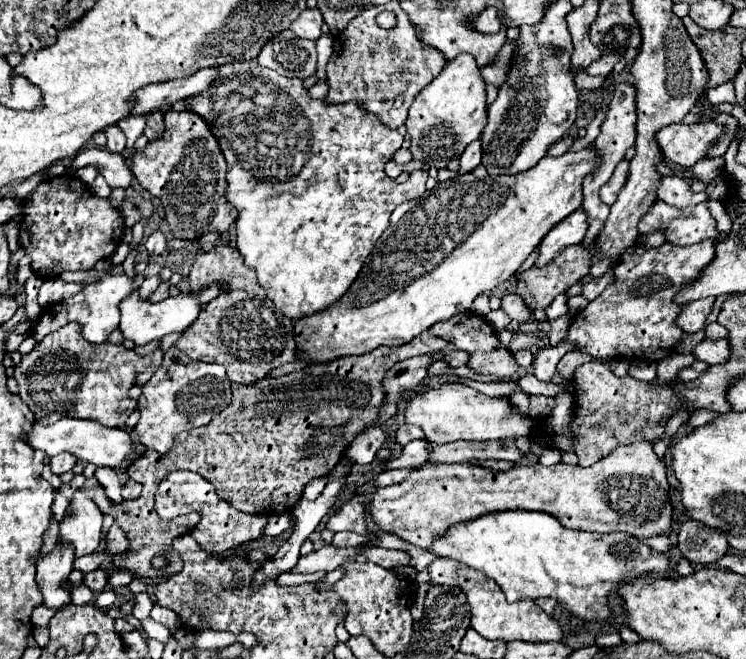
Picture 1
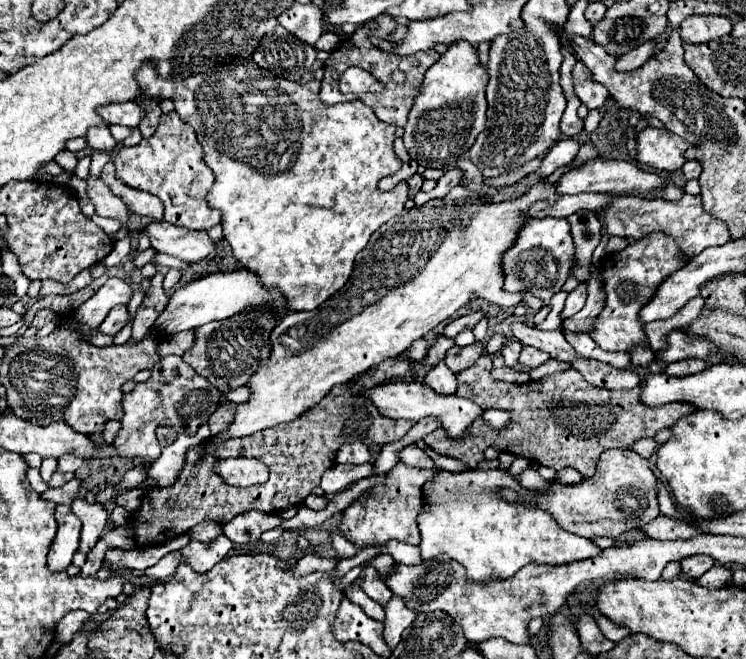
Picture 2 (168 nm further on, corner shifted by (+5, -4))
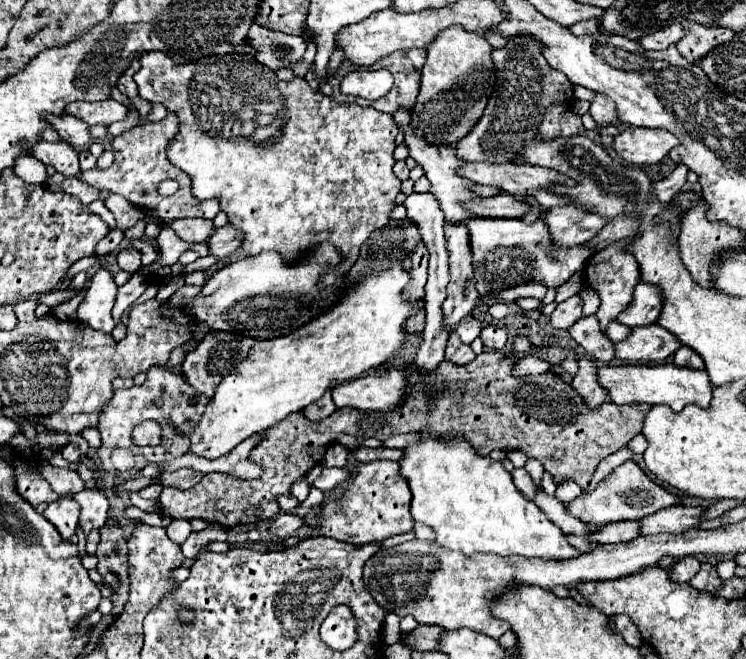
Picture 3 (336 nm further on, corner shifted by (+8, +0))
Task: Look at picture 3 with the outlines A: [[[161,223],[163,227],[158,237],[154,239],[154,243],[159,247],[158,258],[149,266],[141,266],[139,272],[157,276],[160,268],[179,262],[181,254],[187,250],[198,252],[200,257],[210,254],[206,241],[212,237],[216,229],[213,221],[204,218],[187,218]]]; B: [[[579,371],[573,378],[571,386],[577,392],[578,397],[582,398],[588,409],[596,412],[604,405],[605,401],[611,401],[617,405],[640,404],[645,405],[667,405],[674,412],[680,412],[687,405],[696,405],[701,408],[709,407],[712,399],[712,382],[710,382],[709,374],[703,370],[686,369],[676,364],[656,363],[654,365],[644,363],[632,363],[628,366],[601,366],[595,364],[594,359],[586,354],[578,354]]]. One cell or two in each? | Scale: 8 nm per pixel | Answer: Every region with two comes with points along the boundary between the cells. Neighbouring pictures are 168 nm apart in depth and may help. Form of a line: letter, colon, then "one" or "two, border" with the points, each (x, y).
A: two, border (163, 226), (168, 225), (186, 241), (191, 243), (201, 241), (205, 243)
B: two, border (597, 366), (594, 375), (597, 383), (605, 390), (608, 400)

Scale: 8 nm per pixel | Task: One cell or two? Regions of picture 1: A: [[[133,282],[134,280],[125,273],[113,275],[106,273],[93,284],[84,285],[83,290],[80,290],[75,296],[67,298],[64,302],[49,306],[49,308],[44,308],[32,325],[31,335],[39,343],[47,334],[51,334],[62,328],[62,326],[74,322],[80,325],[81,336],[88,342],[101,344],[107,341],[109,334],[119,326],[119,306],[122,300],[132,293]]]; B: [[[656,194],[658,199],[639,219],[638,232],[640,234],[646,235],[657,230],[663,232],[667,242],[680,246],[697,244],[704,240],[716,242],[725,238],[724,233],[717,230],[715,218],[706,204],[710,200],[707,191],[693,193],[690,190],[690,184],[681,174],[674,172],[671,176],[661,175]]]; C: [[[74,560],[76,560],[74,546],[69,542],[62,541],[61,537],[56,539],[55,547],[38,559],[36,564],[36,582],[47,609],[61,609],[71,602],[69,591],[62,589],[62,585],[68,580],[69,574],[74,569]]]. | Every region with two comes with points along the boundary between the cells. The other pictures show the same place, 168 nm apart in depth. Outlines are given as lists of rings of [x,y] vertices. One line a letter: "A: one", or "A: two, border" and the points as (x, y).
A: one
B: two, border (658, 199), (676, 207), (693, 205), (700, 202), (705, 203)
C: one

